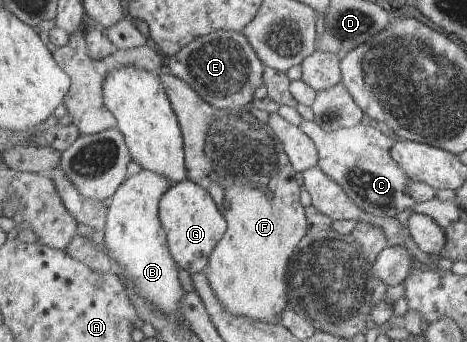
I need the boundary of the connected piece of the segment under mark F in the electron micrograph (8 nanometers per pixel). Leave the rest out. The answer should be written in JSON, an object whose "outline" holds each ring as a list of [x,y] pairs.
{"outline":[[[168,71],[158,72],[165,88],[167,89],[170,101],[177,113],[177,120],[183,132],[183,148],[185,148],[185,171],[187,179],[196,182],[206,188],[216,200],[216,203],[221,208],[221,212],[227,216],[228,229],[224,237],[220,240],[219,246],[212,252],[209,268],[207,269],[208,279],[212,284],[214,293],[220,298],[225,308],[230,310],[229,313],[236,315],[245,315],[253,320],[265,321],[266,323],[281,324],[282,314],[288,308],[288,282],[287,274],[291,254],[297,250],[299,242],[308,233],[307,231],[307,216],[305,216],[305,208],[301,205],[301,190],[306,190],[305,179],[302,173],[298,173],[296,167],[293,166],[289,155],[285,152],[281,138],[274,133],[269,122],[263,123],[257,120],[257,114],[250,114],[249,110],[257,108],[255,102],[250,103],[247,108],[243,109],[218,109],[211,103],[208,103],[188,82],[176,75],[170,74]]]}

